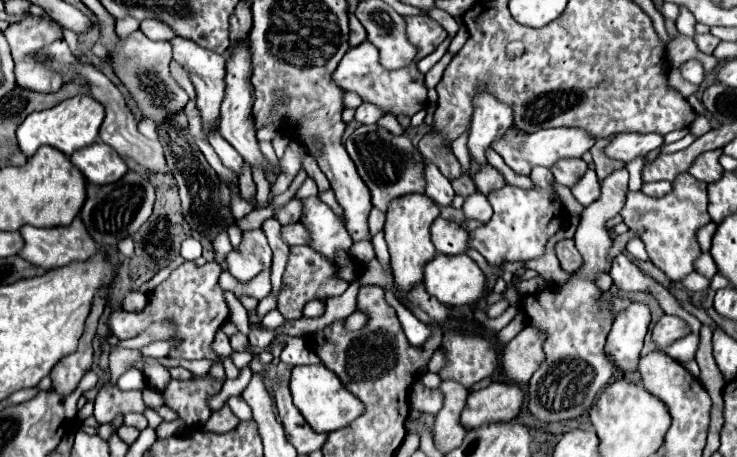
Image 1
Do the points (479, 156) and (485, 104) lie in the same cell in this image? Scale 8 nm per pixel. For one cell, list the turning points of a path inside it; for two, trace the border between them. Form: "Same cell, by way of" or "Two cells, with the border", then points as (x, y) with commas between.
Same cell, by way of (477, 130)

